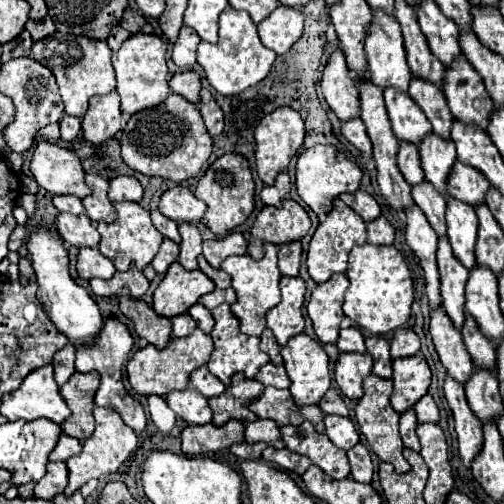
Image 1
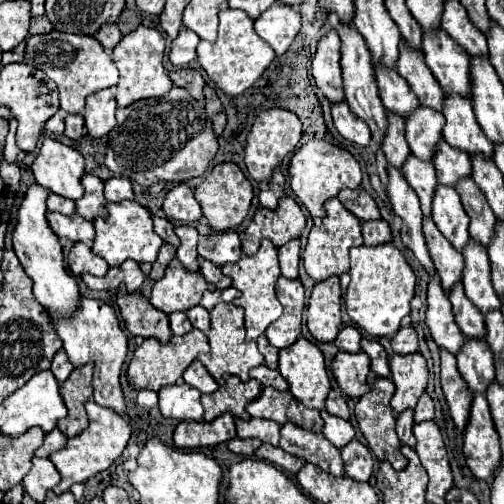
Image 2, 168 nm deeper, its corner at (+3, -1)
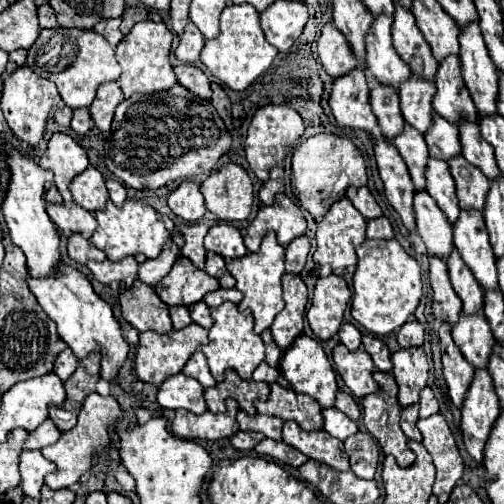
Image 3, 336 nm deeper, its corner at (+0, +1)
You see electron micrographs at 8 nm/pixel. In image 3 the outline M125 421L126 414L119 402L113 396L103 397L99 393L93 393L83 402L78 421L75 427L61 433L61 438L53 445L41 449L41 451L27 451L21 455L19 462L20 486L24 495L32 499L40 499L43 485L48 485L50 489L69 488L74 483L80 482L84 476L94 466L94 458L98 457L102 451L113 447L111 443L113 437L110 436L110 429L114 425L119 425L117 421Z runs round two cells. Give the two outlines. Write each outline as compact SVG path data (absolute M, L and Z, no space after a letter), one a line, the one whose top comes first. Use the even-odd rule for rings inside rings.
M96 392L87 396L80 413L78 413L75 427L62 432L59 441L40 451L48 461L52 461L57 466L55 473L47 475L45 485L48 485L50 489L57 490L69 488L74 483L80 482L80 478L94 466L94 458L98 457L102 451L113 447L114 443L111 441L114 439L110 436L110 429L114 425L119 425L117 422L119 419L125 421L126 414L113 396L103 397Z
M24 450L20 458L19 470L20 486L24 495L38 500L47 475L55 473L57 466L39 451Z

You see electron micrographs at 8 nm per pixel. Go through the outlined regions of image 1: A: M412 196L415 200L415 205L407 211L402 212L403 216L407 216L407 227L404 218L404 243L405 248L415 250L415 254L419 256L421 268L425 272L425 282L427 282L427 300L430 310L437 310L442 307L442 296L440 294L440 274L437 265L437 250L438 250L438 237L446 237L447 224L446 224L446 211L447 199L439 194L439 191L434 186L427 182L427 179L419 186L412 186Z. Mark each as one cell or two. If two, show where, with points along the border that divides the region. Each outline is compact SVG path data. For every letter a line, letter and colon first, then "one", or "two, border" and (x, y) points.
A: two, border (416, 204), (426, 220), (438, 236)

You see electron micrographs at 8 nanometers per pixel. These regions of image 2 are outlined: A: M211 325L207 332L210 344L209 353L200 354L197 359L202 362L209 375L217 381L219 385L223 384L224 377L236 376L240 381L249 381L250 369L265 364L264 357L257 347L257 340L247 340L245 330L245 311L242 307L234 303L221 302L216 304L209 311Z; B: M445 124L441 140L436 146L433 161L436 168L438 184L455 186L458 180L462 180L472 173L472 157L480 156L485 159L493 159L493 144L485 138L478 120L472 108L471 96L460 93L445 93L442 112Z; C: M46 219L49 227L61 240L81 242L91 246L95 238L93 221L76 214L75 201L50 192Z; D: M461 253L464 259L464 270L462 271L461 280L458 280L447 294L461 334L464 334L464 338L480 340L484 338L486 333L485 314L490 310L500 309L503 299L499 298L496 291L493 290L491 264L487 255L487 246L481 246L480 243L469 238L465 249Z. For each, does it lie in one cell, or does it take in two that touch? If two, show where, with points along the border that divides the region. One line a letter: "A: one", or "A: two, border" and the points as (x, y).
A: one
B: two, border (443, 137), (451, 146), (458, 146), (472, 156)
C: two, border (48, 212), (57, 211), (68, 215), (75, 214)
D: two, border (461, 280), (465, 296), (484, 314)

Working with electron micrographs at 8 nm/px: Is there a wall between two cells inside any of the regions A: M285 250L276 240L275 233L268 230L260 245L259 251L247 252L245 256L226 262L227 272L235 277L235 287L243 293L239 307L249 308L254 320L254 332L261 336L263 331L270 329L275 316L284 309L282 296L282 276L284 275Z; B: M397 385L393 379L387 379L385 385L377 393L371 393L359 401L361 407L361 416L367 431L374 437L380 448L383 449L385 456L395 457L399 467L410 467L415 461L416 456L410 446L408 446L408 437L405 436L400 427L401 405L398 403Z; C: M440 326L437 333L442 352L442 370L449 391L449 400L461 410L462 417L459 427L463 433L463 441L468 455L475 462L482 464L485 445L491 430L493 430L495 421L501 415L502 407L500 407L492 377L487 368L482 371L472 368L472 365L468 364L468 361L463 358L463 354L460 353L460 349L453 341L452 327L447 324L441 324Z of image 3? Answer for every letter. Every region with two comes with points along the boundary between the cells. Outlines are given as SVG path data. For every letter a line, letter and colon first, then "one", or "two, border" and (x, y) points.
A: one
B: one
C: two, border (476, 370), (466, 390), (460, 409)

